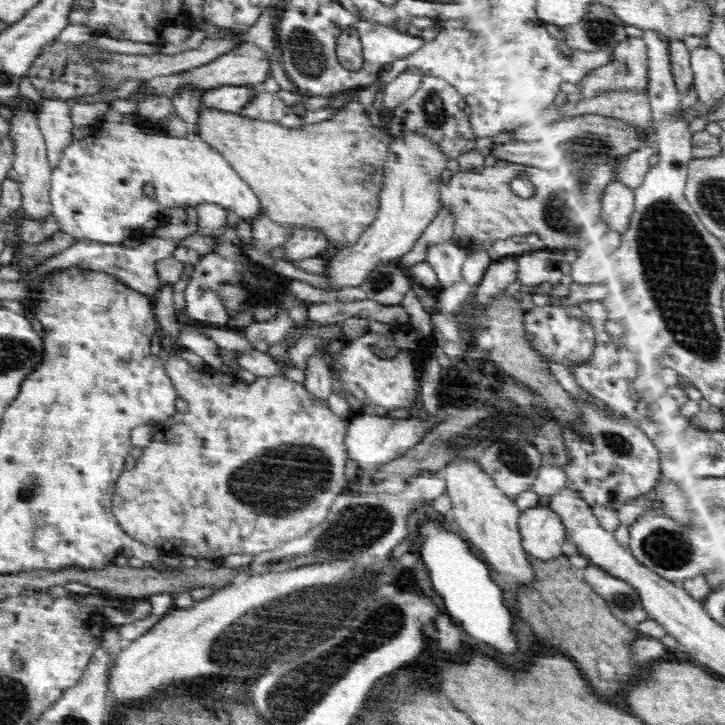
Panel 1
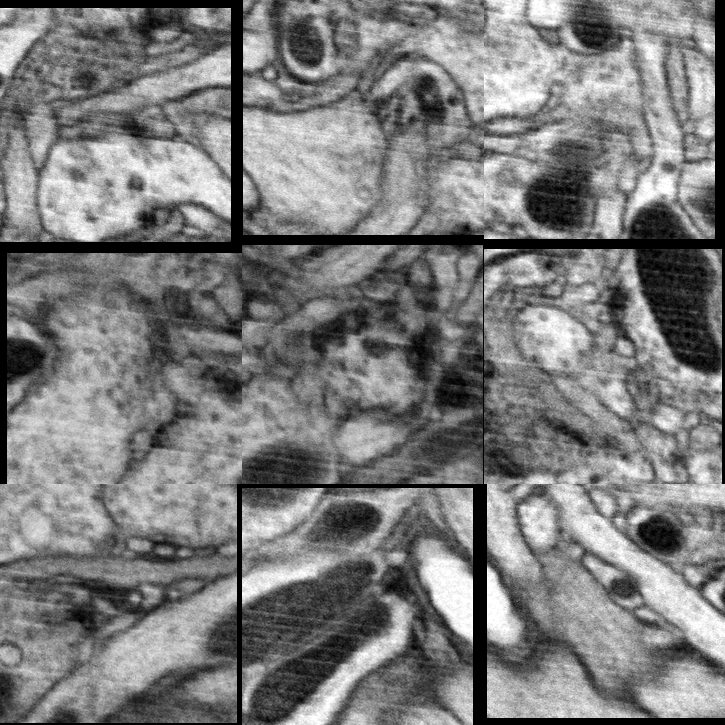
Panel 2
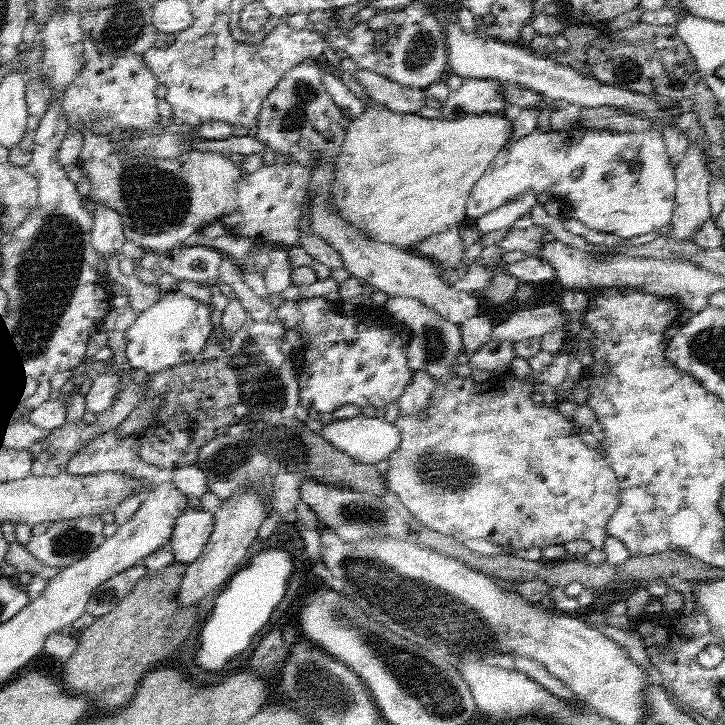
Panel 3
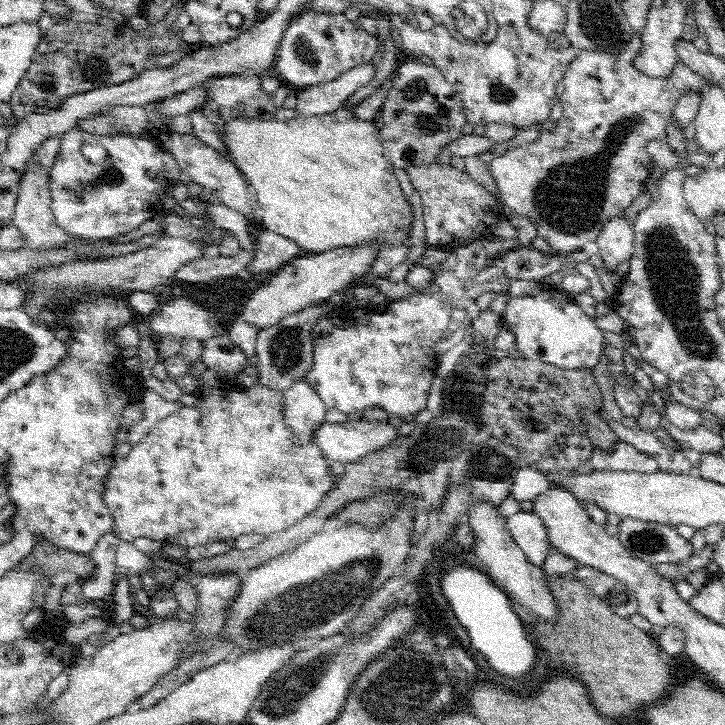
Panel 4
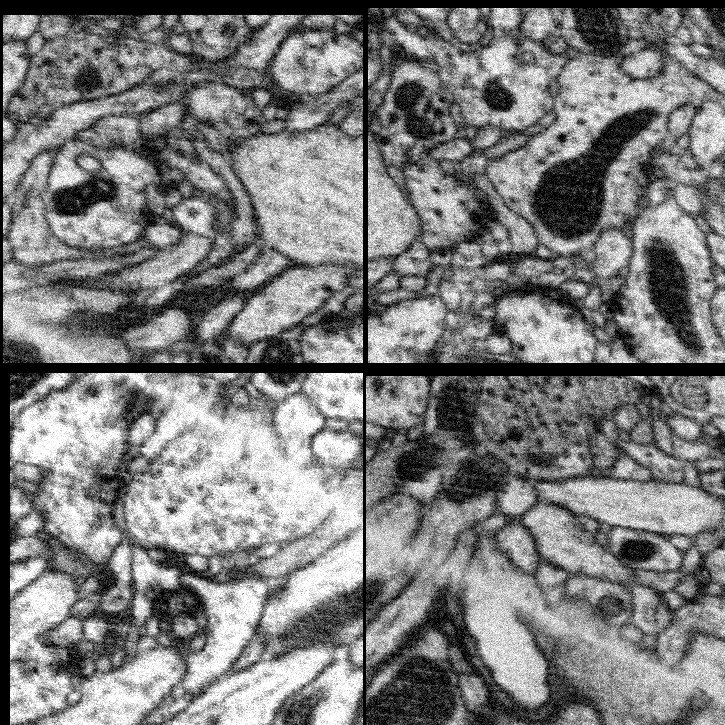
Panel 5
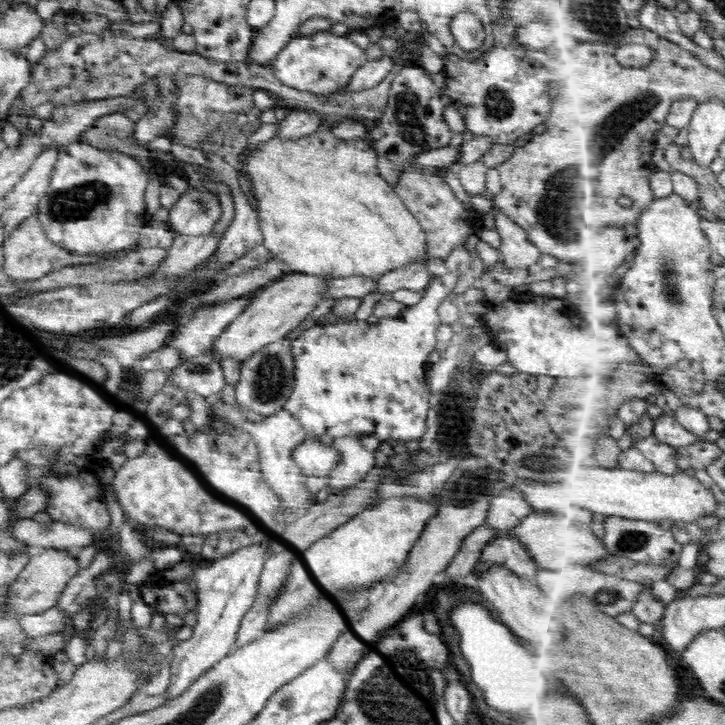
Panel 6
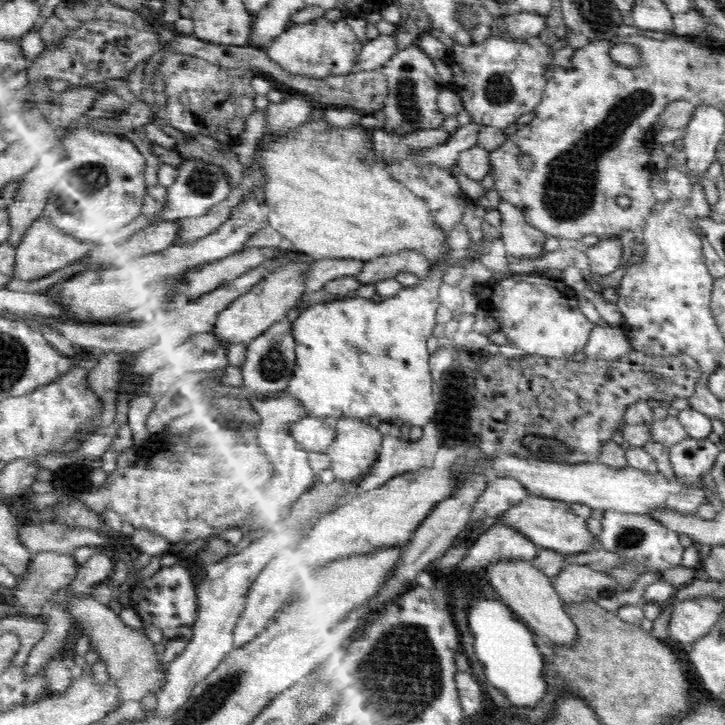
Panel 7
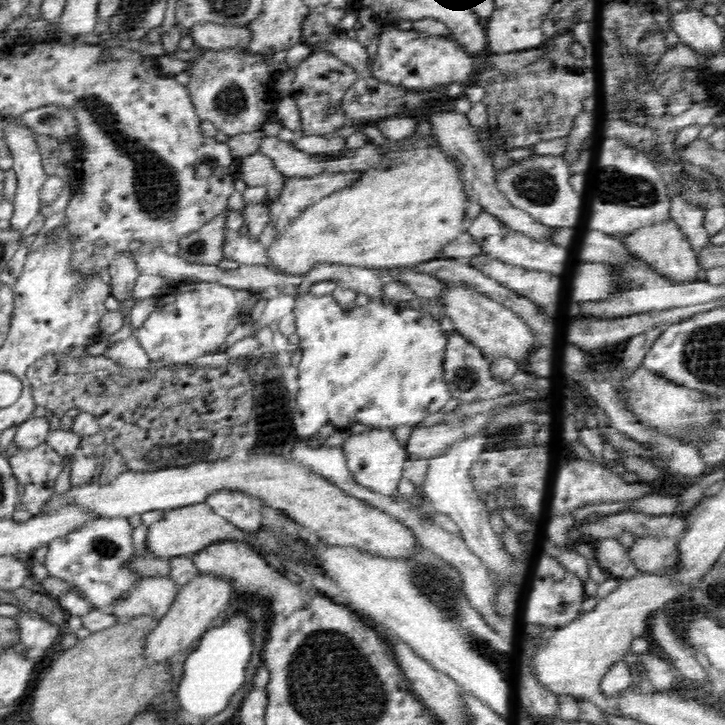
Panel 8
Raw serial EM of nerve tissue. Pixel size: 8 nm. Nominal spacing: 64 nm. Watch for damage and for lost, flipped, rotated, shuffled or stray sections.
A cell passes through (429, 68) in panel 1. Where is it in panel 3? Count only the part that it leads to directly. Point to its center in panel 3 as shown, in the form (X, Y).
(209, 78)

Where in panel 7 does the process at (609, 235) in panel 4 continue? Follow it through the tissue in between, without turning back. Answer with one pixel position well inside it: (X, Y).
(604, 258)

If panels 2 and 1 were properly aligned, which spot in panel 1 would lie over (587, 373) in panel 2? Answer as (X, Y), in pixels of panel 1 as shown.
(593, 373)

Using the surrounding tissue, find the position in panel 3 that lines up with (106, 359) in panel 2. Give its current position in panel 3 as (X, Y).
(624, 348)

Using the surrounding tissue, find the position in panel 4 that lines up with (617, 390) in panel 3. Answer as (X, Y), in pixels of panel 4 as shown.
(107, 390)

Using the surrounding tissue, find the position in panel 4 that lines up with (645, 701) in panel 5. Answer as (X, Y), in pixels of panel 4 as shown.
(634, 685)

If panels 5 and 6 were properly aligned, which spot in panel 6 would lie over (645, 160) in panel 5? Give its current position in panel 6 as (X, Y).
(646, 150)

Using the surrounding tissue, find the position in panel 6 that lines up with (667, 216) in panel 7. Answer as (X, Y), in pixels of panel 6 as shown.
(669, 216)

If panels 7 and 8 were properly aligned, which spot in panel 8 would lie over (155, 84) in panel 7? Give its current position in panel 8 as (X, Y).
(584, 92)

